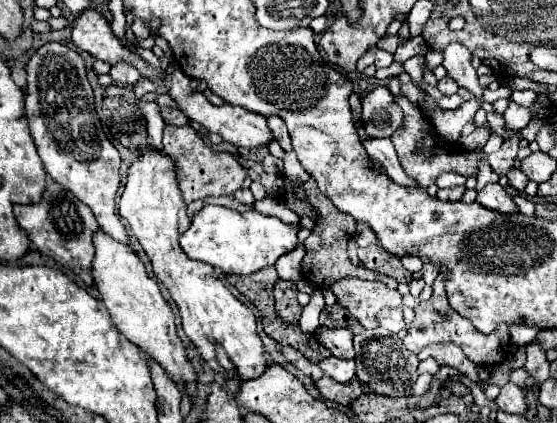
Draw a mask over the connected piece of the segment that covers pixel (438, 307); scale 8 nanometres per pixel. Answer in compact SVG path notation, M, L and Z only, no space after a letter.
M438 274L436 282L434 282L434 294L428 302L420 302L416 308L414 308L414 322L410 324L408 328L408 334L404 336L404 346L418 354L424 346L432 344L432 342L454 342L458 344L466 356L470 360L474 360L476 364L482 364L482 366L496 366L496 364L502 364L508 356L510 356L510 336L508 336L508 326L502 324L498 326L492 334L482 334L466 320L462 318L458 312L454 312L446 300L446 290L444 290L444 280L442 280L442 274Z

